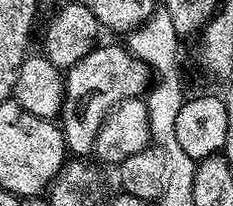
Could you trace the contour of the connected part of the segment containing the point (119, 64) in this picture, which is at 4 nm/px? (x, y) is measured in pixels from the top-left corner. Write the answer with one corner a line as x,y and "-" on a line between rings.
97,44
86,59
67,70
64,79
64,106
60,108
58,124
64,133
69,154
80,159
87,158
95,150
98,131
109,113
126,99
140,97
150,85
147,65
128,52
123,44
104,44

